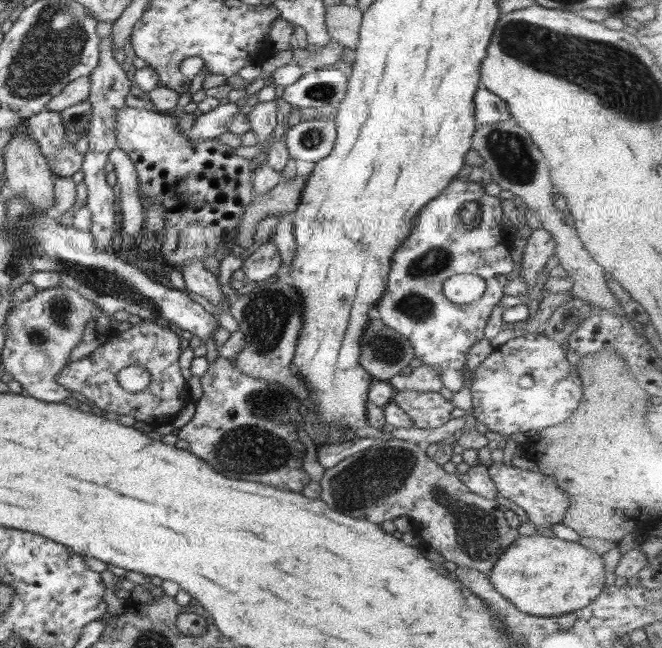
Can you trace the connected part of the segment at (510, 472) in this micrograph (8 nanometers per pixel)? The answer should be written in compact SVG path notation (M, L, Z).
M503 462L492 464L488 472L496 485L498 495L520 506L528 514L528 520L534 524L534 527L552 527L562 522L564 512L569 505L569 498L558 488L555 478L530 470L521 470L515 466L506 466Z

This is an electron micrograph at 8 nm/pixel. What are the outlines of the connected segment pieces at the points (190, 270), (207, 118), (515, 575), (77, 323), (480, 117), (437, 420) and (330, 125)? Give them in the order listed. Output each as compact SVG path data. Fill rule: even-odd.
M185 260L180 266L187 292L192 291L204 296L214 306L221 306L225 302L227 296L222 293L216 275L204 269L202 260Z
M229 102L215 107L213 110L199 115L196 113L195 124L186 135L192 142L218 139L220 134L229 131L233 116L241 112L241 106Z
M519 536L487 576L516 608L534 616L558 616L588 606L603 590L606 570L602 555L577 542L548 536Z
M57 285L39 290L29 300L8 310L4 321L5 343L1 368L22 385L24 394L50 403L68 400L72 391L58 384L56 377L69 363L70 352L82 342L86 322L94 317L94 303L77 290Z
M478 86L473 96L473 101L474 118L478 126L510 120L512 117L508 110L508 105L487 88Z
M398 390L391 402L410 416L413 427L424 430L434 430L446 424L455 408L451 400L439 393L416 393L416 390Z
M335 120L296 121L285 133L290 158L315 162L332 152L337 139Z

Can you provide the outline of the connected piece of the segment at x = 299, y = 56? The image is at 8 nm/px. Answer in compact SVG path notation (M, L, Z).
M330 39L328 46L312 46L306 43L302 48L292 49L292 63L300 66L304 71L320 70L336 64L342 57L342 45L336 39Z

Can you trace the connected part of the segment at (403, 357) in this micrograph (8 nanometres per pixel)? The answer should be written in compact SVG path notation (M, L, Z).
M370 319L364 334L359 338L360 350L358 362L378 381L388 381L392 376L401 374L402 368L406 368L412 362L414 356L413 346L410 341L388 328L380 319Z

